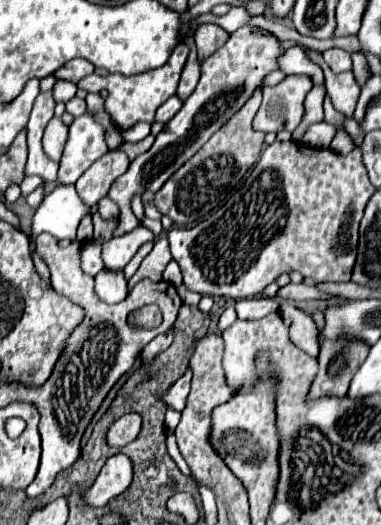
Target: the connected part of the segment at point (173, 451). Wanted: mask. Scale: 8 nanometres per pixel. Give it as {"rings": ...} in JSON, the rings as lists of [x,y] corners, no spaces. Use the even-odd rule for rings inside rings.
{"rings":[[[173,434],[167,435],[166,448],[167,448],[168,454],[175,461],[175,463],[177,464],[180,471],[184,475],[189,476],[194,479],[193,475],[191,474],[191,472],[187,466],[186,461],[184,460],[184,458],[182,457],[182,455],[179,451],[178,445],[176,442],[176,438]]]}

